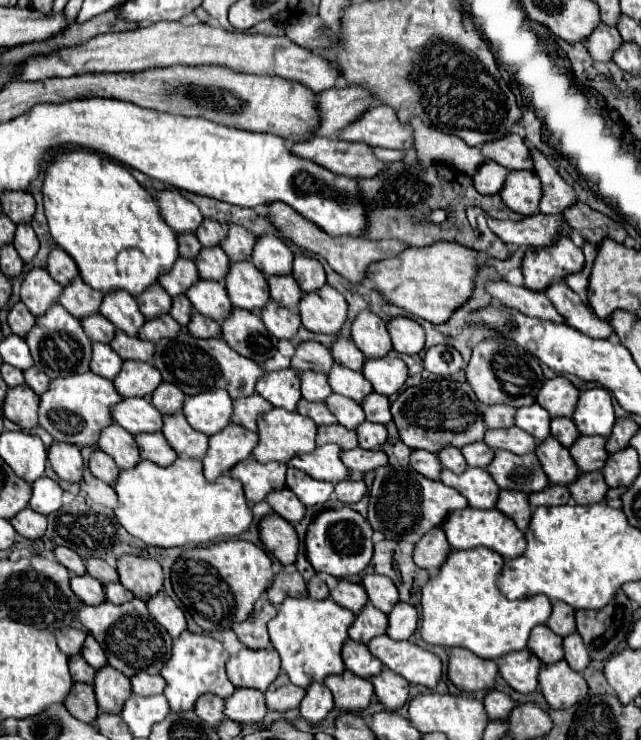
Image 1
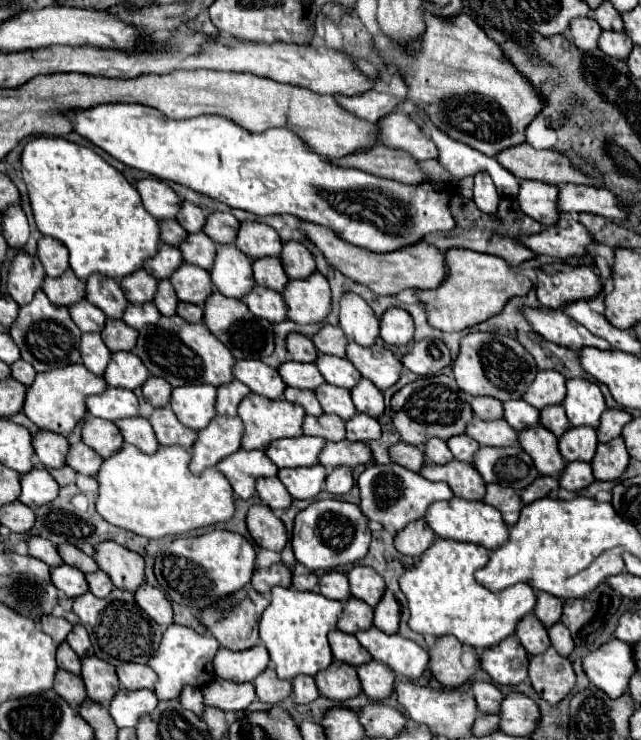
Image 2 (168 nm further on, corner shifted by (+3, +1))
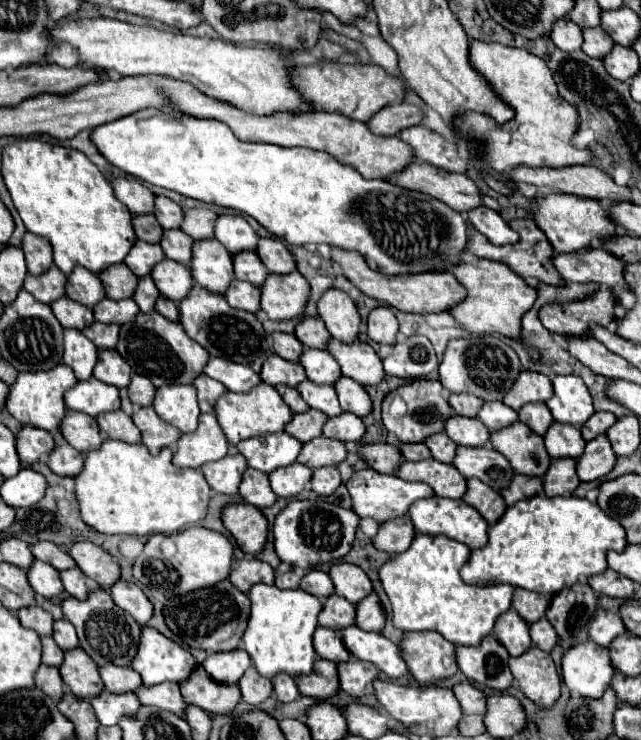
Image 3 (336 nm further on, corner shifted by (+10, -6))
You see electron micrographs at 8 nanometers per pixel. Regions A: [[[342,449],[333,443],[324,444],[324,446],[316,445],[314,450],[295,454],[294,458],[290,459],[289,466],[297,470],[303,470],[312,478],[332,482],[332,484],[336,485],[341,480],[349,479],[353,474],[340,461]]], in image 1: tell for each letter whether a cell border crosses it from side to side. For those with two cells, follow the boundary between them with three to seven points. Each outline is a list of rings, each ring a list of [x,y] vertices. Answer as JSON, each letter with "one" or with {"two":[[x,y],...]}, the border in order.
{"A":"one"}

